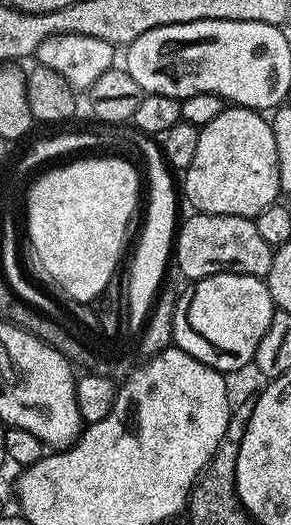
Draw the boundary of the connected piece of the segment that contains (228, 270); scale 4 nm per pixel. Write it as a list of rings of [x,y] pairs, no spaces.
[[[199,212],[189,215],[179,223],[174,243],[174,266],[176,264],[175,269],[185,279],[195,280],[215,274],[245,274],[267,279],[274,248],[262,240],[253,219]]]

